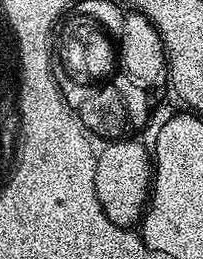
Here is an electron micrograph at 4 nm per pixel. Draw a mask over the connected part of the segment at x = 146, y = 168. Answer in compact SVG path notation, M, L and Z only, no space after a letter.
M120 140L106 145L95 157L93 174L95 194L106 216L115 226L135 227L145 213L154 177L154 163L147 145L136 140Z

